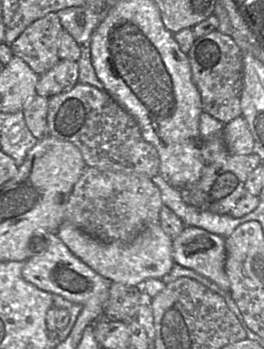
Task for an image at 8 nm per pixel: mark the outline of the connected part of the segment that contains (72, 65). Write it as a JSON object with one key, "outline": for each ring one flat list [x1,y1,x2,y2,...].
{"outline":[[60,59,50,70,39,76,36,94,49,98,68,91,78,83,78,75,77,61]]}

